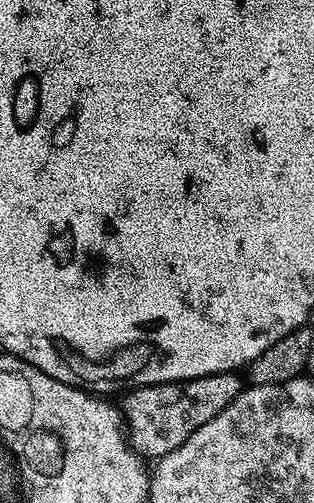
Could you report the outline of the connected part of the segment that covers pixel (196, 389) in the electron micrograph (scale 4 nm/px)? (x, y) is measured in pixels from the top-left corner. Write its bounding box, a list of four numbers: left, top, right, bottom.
[122,372,245,460]

